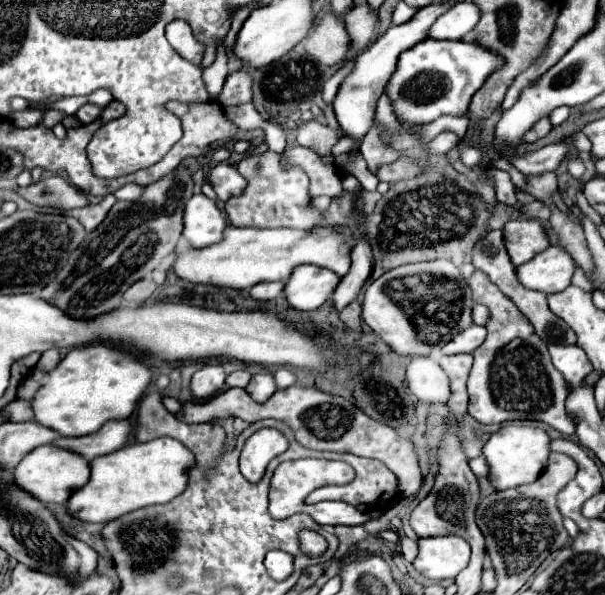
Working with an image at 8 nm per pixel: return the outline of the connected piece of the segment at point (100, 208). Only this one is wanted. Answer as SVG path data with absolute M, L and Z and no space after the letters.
M107 195L107 197L103 197L103 201L99 201L95 205L87 205L83 209L73 209L73 211L67 211L65 215L75 217L77 221L81 221L83 227L85 227L85 231L91 233L105 219L105 213L115 205L115 201L117 199L113 195Z

